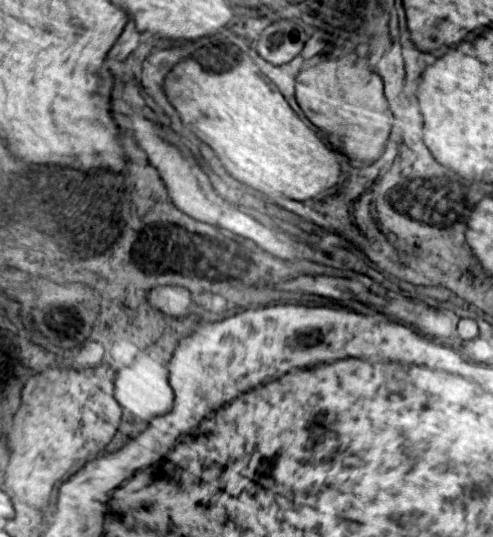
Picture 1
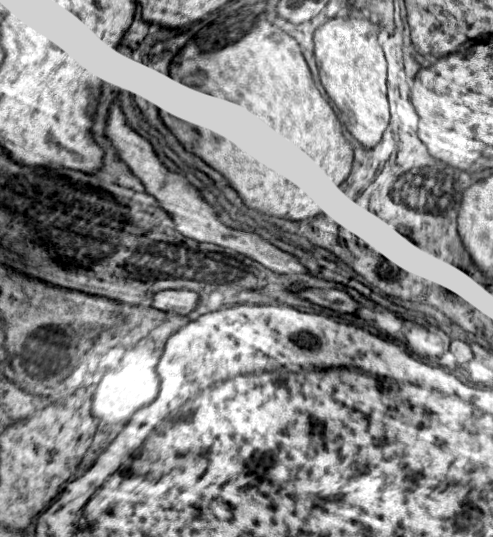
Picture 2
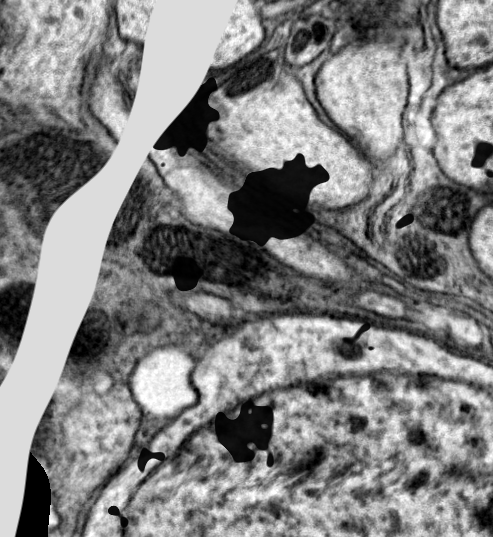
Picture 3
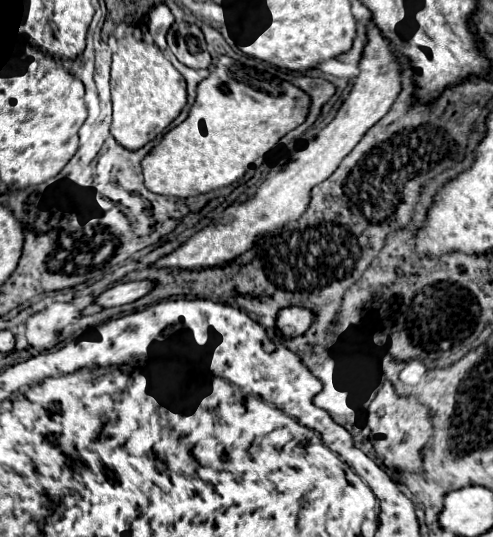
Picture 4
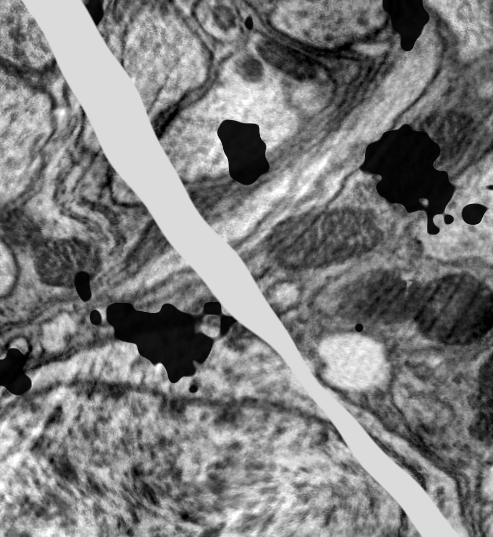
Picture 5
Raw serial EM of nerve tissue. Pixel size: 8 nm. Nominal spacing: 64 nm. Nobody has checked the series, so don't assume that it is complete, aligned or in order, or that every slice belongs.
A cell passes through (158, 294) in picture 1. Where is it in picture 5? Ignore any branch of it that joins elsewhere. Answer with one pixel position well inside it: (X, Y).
(279, 297)

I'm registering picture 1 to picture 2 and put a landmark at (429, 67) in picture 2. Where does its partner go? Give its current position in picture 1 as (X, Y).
(435, 62)

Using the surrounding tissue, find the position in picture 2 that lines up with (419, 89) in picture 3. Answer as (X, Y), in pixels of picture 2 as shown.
(393, 68)

